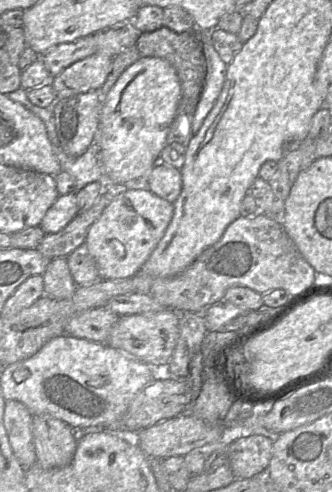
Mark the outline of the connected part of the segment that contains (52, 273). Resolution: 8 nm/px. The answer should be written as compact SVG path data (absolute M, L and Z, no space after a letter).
M65 257L54 258L43 273L44 295L58 300L69 298L77 288Z

